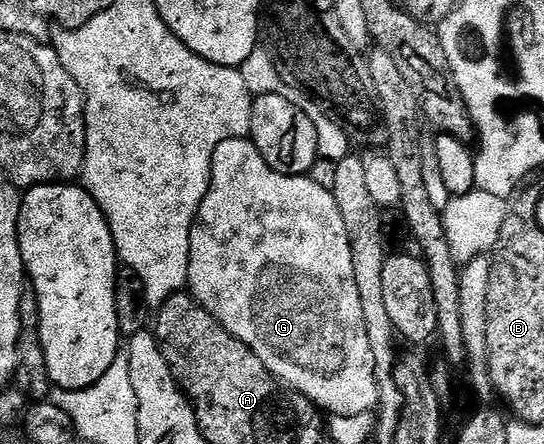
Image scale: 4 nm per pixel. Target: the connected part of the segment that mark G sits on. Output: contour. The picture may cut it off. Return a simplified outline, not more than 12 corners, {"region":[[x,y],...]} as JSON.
{"region":[[221,142],[188,290],[327,415],[377,407],[333,189]]}

